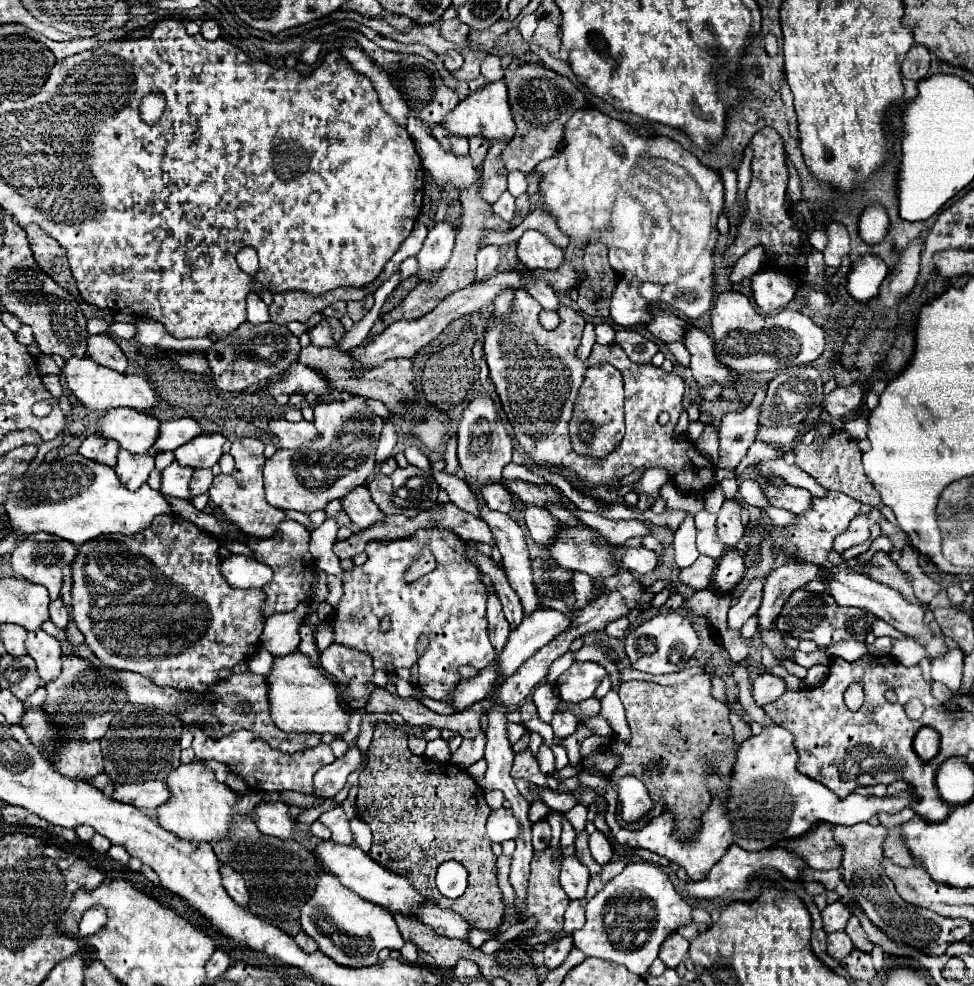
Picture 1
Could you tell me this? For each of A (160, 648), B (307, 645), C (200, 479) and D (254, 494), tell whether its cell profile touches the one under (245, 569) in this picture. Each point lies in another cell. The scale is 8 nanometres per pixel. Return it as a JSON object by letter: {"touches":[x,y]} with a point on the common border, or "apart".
{"A":{"touches":[233,585]},"B":"apart","C":"apart","D":"apart"}

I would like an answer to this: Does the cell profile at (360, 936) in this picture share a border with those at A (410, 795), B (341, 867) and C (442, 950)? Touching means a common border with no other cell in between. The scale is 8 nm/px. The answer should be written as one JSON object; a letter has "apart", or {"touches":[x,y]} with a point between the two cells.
{"A":"apart","B":{"touches":[357,893]},"C":{"touches":[397,927]}}

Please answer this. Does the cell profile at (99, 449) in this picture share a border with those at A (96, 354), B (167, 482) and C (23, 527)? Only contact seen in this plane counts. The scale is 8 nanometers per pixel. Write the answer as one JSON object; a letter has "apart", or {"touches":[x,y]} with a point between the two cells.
{"A":"apart","B":"apart","C":{"touches":[94,460]}}

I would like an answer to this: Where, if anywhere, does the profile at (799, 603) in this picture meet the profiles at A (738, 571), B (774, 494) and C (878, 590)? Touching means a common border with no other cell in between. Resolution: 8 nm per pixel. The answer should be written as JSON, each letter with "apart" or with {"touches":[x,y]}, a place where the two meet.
{"A":"apart","B":"apart","C":{"touches":[850,606]}}

